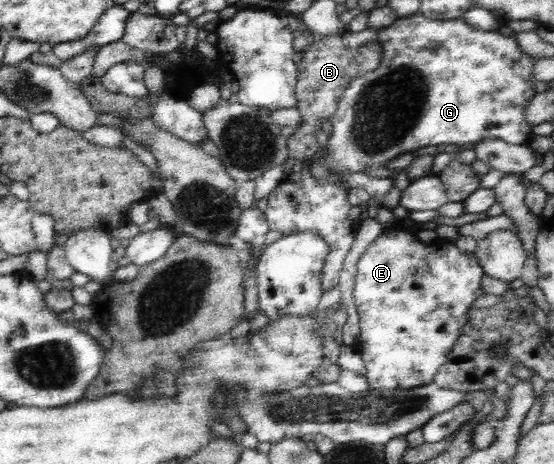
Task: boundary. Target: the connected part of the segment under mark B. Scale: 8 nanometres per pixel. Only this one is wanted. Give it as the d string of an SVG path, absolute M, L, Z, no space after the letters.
M341 33L315 37L309 45L297 66L297 82L295 97L297 97L298 112L302 117L302 124L295 129L295 133L288 138L290 158L305 161L317 153L317 131L322 128L323 120L330 120L337 111L339 98L342 97L351 79L365 75L375 70L382 57L382 46L377 40L371 40L356 49L347 49L343 45Z

